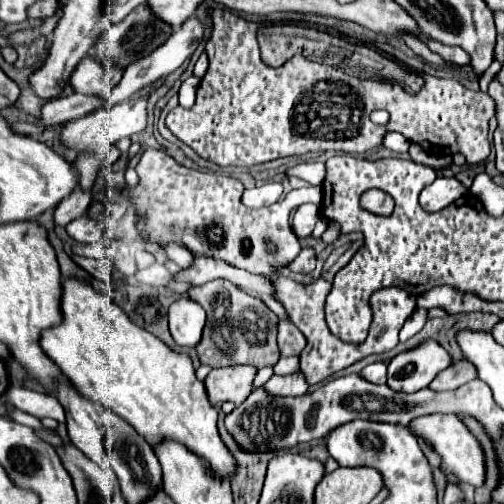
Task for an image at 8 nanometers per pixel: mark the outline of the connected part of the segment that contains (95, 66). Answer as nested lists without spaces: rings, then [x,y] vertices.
[[[85,57],[71,75],[69,85],[75,93],[83,95],[99,95],[101,99],[109,99],[109,91],[121,81],[123,71],[105,69],[97,59]]]

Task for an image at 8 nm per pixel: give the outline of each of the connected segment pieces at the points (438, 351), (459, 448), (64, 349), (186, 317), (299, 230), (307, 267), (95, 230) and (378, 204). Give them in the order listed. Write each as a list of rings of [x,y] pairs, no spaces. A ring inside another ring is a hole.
[[[427,339],[413,351],[399,353],[391,359],[387,371],[387,385],[393,391],[415,393],[427,387],[437,373],[451,365],[451,357],[439,343]]]
[[[427,415],[427,417],[419,417],[415,421],[411,421],[409,425],[411,433],[417,437],[423,437],[425,441],[429,441],[435,451],[441,455],[443,459],[443,473],[455,473],[463,483],[469,483],[473,487],[481,487],[485,483],[485,453],[479,445],[479,441],[475,439],[475,435],[465,427],[465,423],[453,415]]]
[[[69,277],[61,283],[61,315],[61,323],[41,335],[41,349],[57,363],[57,367],[61,367],[61,371],[65,371],[67,379],[81,395],[117,413],[121,419],[133,425],[149,445],[157,445],[163,439],[179,441],[193,453],[207,459],[217,475],[225,479],[231,477],[235,471],[233,457],[217,433],[217,411],[207,399],[205,385],[197,381],[189,355],[171,351],[161,339],[133,325],[133,321],[125,315],[125,311],[121,311],[121,307],[113,303],[113,299],[75,277]]]
[[[179,299],[169,307],[169,331],[177,345],[197,347],[205,327],[205,311],[191,299]]]
[[[301,205],[295,215],[293,215],[293,231],[299,239],[303,237],[309,237],[315,223],[317,223],[317,217],[319,217],[319,209],[315,205]]]
[[[311,247],[301,249],[301,253],[295,257],[295,261],[289,267],[295,273],[311,273],[315,269],[315,251]]]
[[[79,217],[75,221],[71,221],[67,225],[67,233],[69,237],[73,237],[77,243],[95,243],[103,237],[103,229],[99,227],[99,223],[95,223],[93,219]]]
[[[369,189],[361,195],[361,207],[369,213],[377,215],[391,215],[393,213],[393,197],[385,195],[383,191]]]

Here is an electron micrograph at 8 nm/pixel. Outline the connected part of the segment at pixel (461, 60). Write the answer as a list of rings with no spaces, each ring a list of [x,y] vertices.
[[[429,41],[427,45],[433,53],[441,55],[443,61],[447,61],[447,63],[453,63],[453,65],[469,65],[471,63],[469,55],[461,47],[449,47],[449,45],[443,45],[439,41]]]

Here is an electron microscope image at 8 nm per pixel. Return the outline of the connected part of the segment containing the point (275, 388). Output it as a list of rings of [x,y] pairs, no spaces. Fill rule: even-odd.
[[[301,371],[291,373],[291,375],[273,375],[265,385],[263,385],[271,395],[277,397],[299,397],[305,395],[309,389],[309,383],[305,381],[305,375],[301,375]]]

